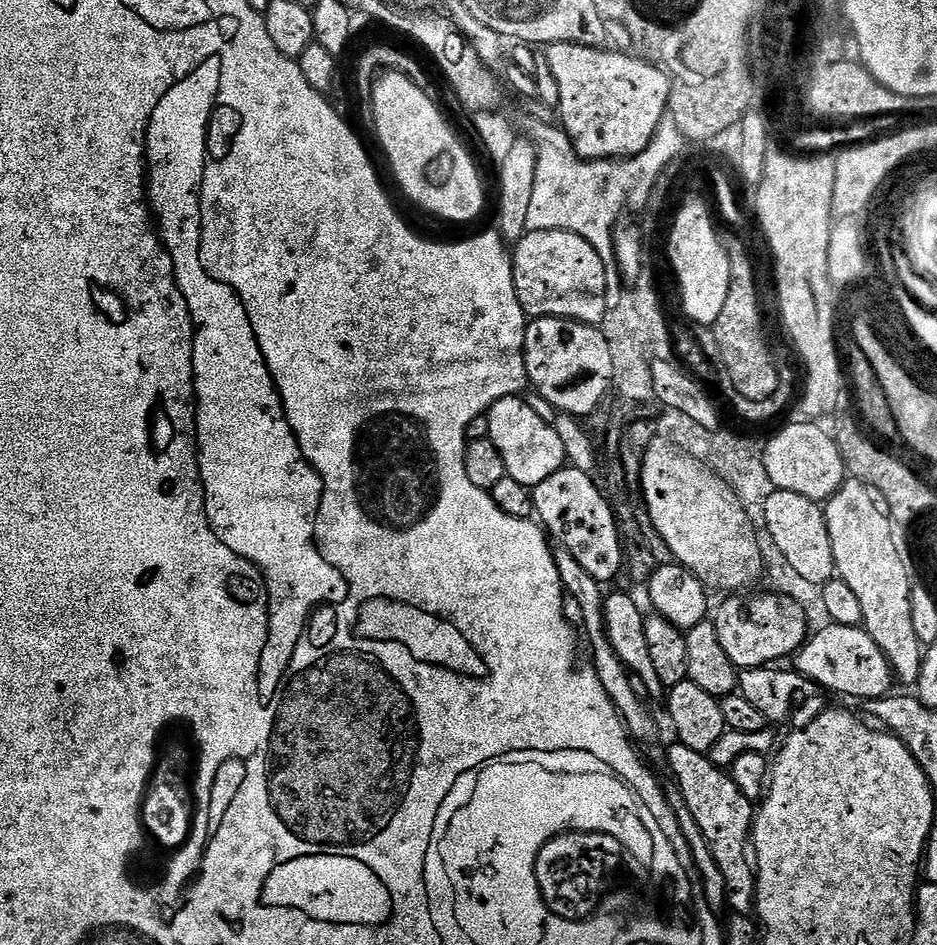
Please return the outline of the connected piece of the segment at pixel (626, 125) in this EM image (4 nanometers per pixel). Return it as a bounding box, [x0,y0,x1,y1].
[546,44,672,160]

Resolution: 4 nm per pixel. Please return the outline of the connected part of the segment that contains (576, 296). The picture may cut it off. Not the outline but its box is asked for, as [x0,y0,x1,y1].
[510,230,608,326]

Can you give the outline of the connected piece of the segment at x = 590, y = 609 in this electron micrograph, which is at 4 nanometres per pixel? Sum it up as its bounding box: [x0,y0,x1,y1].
[553,549,666,765]

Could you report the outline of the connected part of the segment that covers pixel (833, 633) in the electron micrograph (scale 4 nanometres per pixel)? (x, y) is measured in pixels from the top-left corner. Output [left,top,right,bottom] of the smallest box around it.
[795,622,894,702]

